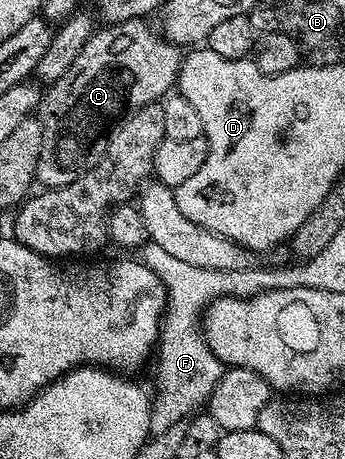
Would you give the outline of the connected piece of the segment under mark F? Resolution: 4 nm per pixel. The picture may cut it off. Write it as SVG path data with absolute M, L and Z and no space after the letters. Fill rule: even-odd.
M147 241L146 245L141 247L140 261L148 268L152 268L152 272L156 272L156 276L160 276L160 280L166 286L166 313L160 327L160 341L156 347L158 382L162 385L162 391L156 394L156 401L153 403L150 416L150 433L156 435L166 432L177 422L189 419L199 408L205 407L210 401L211 392L216 388L218 381L222 379L224 373L222 362L208 348L208 344L202 336L200 323L206 307L216 298L227 296L249 298L252 294L259 294L261 290L264 290L266 278L264 278L264 268L244 270L196 268L196 264L188 264L185 260L171 256L165 248L160 248L160 244L152 241Z

